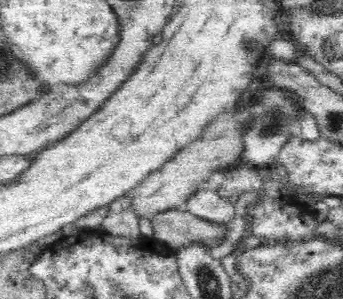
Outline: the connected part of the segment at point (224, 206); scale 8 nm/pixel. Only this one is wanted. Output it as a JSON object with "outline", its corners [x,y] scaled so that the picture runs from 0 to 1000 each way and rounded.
{"outline":[[[627,622],[606,639],[577,635],[534,686],[536,706],[551,706],[569,719],[636,749],[662,749],[679,739],[685,709],[700,689],[679,686],[668,669],[644,662]]]}

